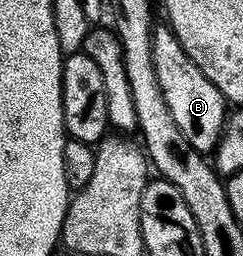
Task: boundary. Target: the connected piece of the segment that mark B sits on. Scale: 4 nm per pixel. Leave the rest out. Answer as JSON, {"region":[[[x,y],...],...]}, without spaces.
{"region":[[[157,26],[153,30],[153,61],[155,62],[155,78],[159,78],[159,90],[163,90],[163,98],[167,102],[167,110],[171,110],[171,118],[175,118],[175,126],[183,130],[183,138],[195,146],[202,154],[209,154],[221,142],[221,134],[225,131],[227,119],[227,101],[225,95],[195,66],[195,62],[177,40],[172,28]]]}

